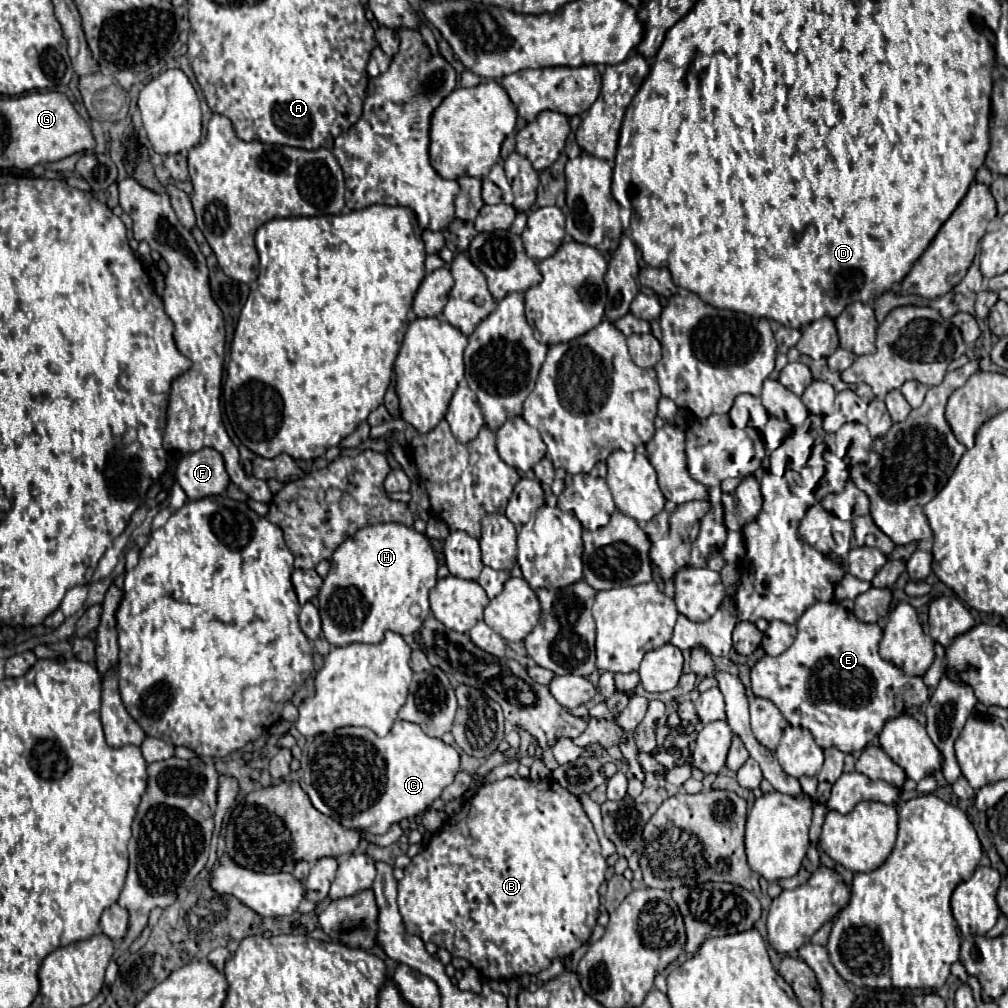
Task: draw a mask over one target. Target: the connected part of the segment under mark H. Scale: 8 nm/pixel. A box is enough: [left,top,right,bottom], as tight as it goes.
[317,523,439,647]

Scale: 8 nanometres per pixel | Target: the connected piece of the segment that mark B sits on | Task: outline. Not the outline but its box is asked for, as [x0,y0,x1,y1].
[397,777,607,979]

